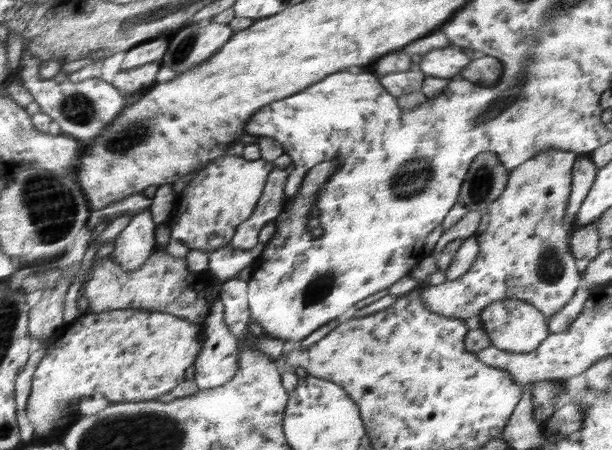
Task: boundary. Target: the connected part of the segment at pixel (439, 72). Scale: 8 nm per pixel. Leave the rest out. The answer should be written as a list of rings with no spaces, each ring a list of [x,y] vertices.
[[[441,49],[441,51],[429,51],[429,55],[421,61],[421,71],[429,77],[458,77],[459,73],[471,63],[471,59],[459,49]]]

